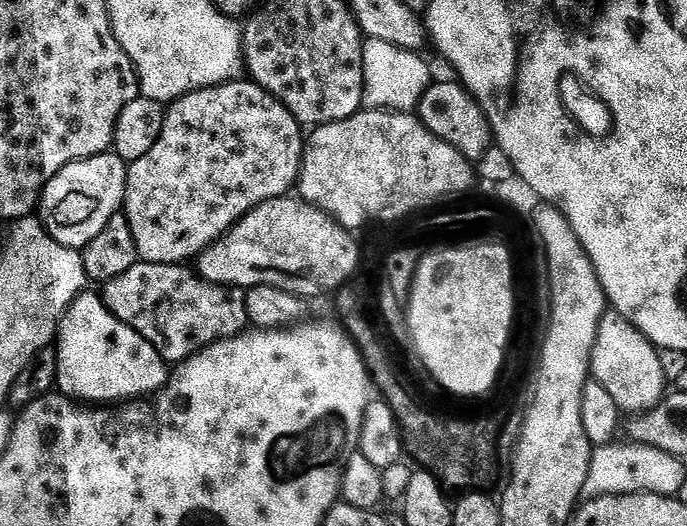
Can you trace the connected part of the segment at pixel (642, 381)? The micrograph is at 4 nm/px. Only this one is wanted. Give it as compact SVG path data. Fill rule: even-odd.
M615 310L605 312L600 323L592 351L591 375L600 380L602 386L606 386L610 398L618 402L620 411L624 414L650 412L666 395L666 381L656 345Z

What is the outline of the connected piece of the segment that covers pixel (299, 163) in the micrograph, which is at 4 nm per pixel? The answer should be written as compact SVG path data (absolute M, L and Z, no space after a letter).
M244 78L233 80L227 84L216 84L213 88L200 88L197 92L188 92L185 96L171 101L164 117L161 136L142 158L127 165L128 184L125 187L122 212L128 217L130 230L134 230L137 257L146 264L184 264L190 262L188 261L190 259L193 261L211 244L215 244L220 237L228 233L246 213L254 211L262 202L289 195L295 184L297 187L304 166L306 136L300 132L303 132L301 124L294 118L294 114L290 114L290 110L279 98L271 96L266 89L259 88L257 84Z

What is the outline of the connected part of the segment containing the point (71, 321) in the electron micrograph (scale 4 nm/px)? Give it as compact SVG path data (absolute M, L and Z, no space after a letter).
M91 290L77 296L73 304L64 311L64 317L56 327L54 339L56 352L55 387L59 395L77 402L127 402L137 398L148 398L160 391L168 381L170 365L160 357L158 350L121 320L104 305L103 299Z

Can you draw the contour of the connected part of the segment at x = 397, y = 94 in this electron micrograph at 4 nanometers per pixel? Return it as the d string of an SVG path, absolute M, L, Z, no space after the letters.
M369 38L364 43L364 103L372 110L408 114L419 107L426 89L432 83L429 66L419 53L404 50L384 40Z

